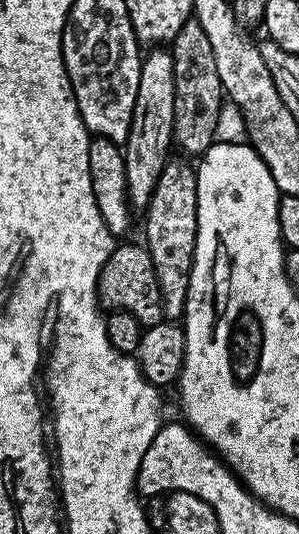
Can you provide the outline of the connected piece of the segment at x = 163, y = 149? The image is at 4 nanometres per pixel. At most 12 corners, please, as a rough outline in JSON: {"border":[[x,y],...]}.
{"border":[[143,55],[130,136],[128,204],[148,209],[174,139],[174,60]]}

